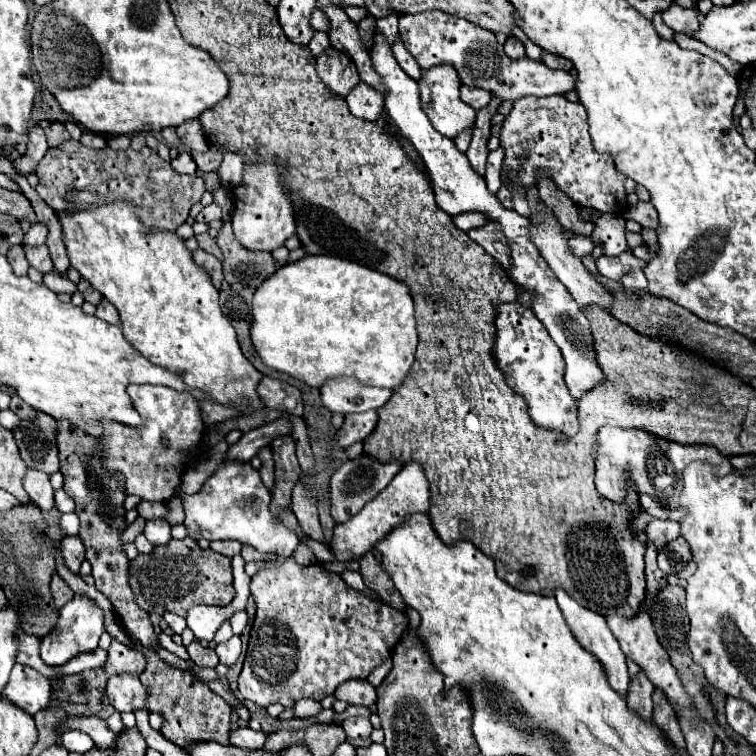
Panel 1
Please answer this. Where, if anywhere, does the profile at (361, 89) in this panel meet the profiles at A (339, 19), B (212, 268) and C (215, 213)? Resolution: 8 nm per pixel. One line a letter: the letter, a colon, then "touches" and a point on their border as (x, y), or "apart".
A: touches (371, 86)
B: apart
C: apart

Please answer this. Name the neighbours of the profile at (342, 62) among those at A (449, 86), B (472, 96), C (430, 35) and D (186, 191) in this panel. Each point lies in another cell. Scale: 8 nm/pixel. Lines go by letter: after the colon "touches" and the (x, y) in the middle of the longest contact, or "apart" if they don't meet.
A: apart
B: apart
C: apart
D: apart

